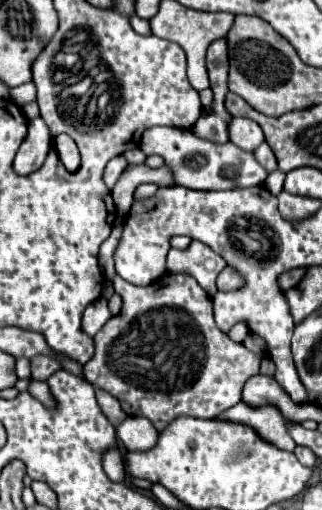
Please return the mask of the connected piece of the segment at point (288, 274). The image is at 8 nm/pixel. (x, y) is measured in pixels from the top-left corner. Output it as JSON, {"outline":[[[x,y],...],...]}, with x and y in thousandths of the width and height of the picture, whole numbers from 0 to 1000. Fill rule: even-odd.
{"outline":[[[901,527],[901,531],[882,531],[882,535],[863,543],[870,567],[901,567],[901,563],[913,563],[913,559],[938,547],[944,531],[950,531],[950,527]]]}

